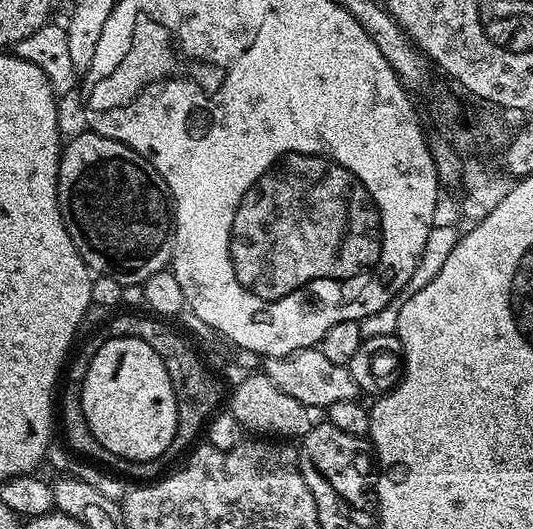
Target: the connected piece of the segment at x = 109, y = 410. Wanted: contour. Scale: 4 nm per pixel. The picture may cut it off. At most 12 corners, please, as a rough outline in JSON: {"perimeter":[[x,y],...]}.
{"perimeter":[[110,337],[82,382],[107,456],[162,459],[178,398],[160,353]]}

